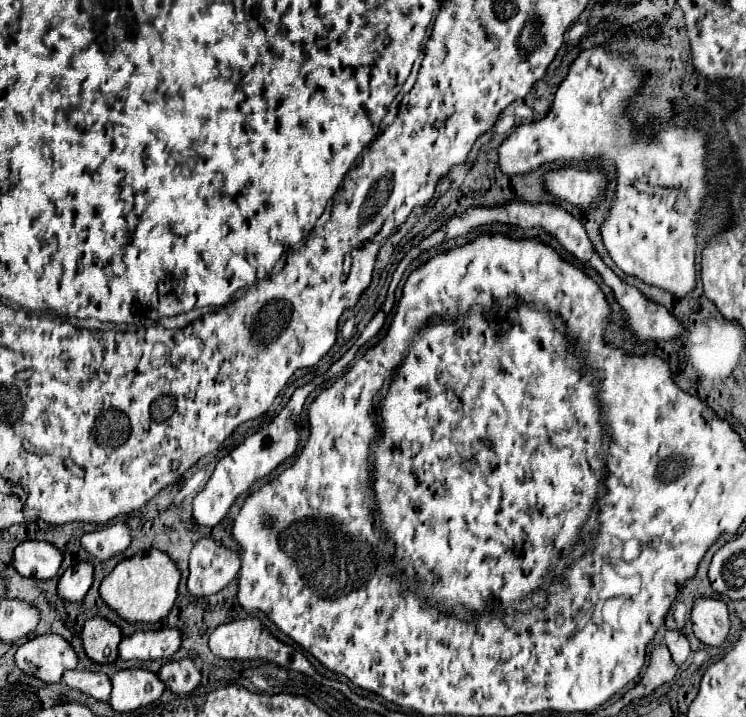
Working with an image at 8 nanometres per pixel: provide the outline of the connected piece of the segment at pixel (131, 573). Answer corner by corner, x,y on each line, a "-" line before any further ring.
160,550
136,554
116,564
116,568
100,584
100,600
130,624
156,624
166,618
176,600
180,570

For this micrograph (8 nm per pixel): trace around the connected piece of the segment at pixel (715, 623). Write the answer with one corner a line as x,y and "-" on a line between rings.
714,598
696,600
692,608
692,630
702,644
720,648
730,630
726,604

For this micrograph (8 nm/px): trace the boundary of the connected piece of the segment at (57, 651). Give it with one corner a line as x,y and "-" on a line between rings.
44,634
24,642
16,656
16,668
28,676
36,676
42,682
60,682
66,670
78,666
78,658
70,644
58,634

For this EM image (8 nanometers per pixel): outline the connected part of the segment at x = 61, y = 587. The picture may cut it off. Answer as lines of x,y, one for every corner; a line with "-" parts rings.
78,562
70,566
58,580
58,598
64,602
80,602
92,586
92,564

